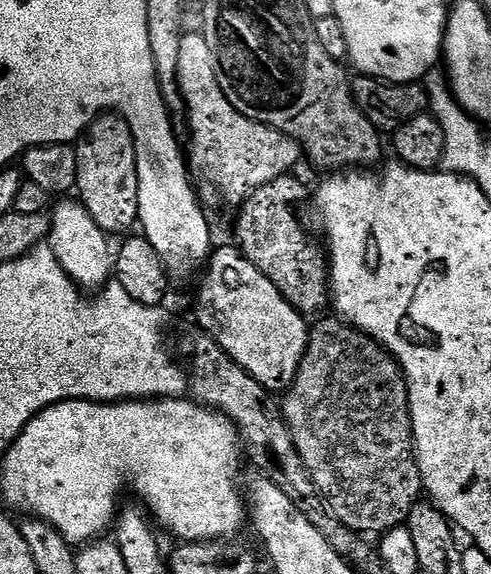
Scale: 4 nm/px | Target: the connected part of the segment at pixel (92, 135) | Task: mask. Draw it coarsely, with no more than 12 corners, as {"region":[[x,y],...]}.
{"region":[[99,116],[77,139],[76,194],[107,235],[139,225],[129,124]]}

